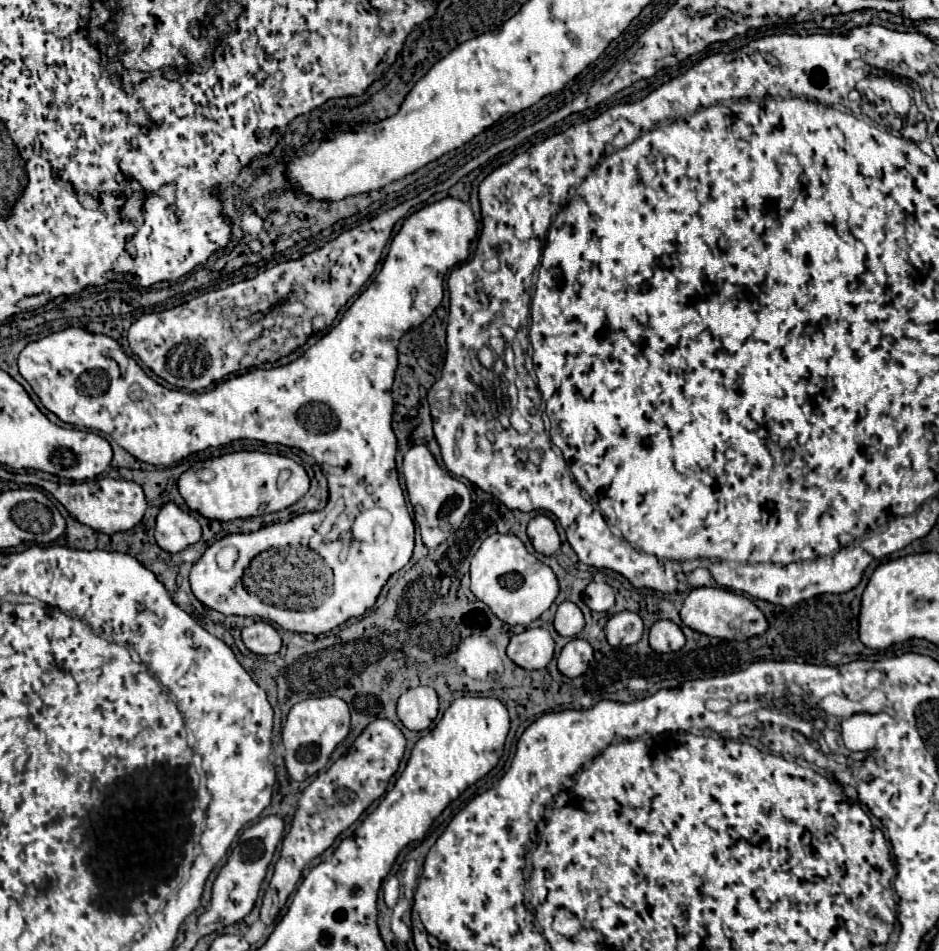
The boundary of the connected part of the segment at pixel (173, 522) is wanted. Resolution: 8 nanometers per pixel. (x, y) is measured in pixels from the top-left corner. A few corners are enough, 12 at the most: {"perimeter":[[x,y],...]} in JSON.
{"perimeter":[[168,502],[156,518],[156,544],[180,552],[196,544],[202,526]]}

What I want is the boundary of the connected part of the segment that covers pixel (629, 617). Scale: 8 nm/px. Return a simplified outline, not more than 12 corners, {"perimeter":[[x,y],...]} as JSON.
{"perimeter":[[620,612],[606,622],[610,646],[630,646],[642,636],[642,618]]}

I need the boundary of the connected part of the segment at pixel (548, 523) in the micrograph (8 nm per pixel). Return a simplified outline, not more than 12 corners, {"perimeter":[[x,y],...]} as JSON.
{"perimeter":[[544,514],[528,522],[534,550],[552,556],[560,548],[554,522]]}

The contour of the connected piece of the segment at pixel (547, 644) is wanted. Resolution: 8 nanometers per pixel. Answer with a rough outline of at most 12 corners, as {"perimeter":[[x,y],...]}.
{"perimeter":[[546,628],[510,638],[508,658],[524,670],[546,668],[554,640]]}

